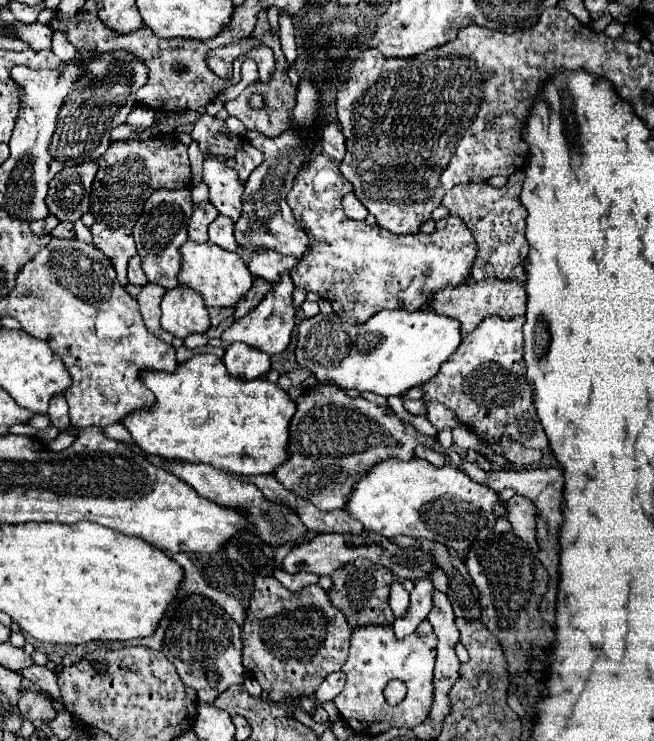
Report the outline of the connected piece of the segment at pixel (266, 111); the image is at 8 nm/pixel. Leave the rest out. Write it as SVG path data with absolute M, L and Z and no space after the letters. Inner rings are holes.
M257 82L247 88L247 92L239 94L235 100L227 102L225 108L229 116L235 116L245 124L247 130L257 130L269 138L283 134L291 126L291 108L295 100L295 90L291 90L291 98L287 94L277 94L275 86L269 88L267 82ZM253 92L261 92L265 98L265 106L261 110L249 108L247 98Z

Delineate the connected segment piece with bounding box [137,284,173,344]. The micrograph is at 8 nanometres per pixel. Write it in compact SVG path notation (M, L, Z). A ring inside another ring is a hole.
M145 284L143 290L141 290L141 294L137 296L137 302L139 302L139 310L141 310L141 314L143 314L143 322L145 322L145 326L149 328L149 332L151 332L153 336L161 338L163 342L169 342L169 344L171 344L171 342L173 342L173 336L169 336L169 334L161 328L161 324L159 324L159 318L161 318L161 308L159 308L159 304L161 304L161 298L163 298L165 292L167 292L167 290L161 288L161 286Z

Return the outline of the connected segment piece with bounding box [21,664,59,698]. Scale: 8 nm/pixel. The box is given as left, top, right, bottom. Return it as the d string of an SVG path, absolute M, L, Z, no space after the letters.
M29 666L21 670L21 676L39 686L41 692L47 692L51 698L59 698L59 686L57 686L57 674L49 670L47 666Z

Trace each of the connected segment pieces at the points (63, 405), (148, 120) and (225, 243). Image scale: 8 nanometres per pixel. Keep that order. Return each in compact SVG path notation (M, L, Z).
M55 396L51 400L51 406L49 406L49 420L55 428L59 428L59 432L65 432L71 424L69 424L69 414L67 414L67 402L63 396Z
M135 108L129 118L127 118L127 124L131 126L139 126L139 128L149 128L153 124L153 110L147 110L147 108Z
M217 216L211 224L209 224L209 240L225 250L231 250L231 252L237 252L239 250L239 244L233 236L233 220L225 218L225 216Z

